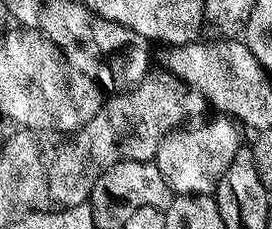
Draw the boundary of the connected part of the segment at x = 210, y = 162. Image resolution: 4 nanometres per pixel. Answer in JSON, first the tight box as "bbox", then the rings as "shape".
{"bbox":[154,127,238,194],"shape":[[[214,127],[200,133],[184,130],[165,135],[154,162],[173,194],[209,194],[211,185],[224,175],[229,165],[238,157],[238,131],[234,127]]]}

